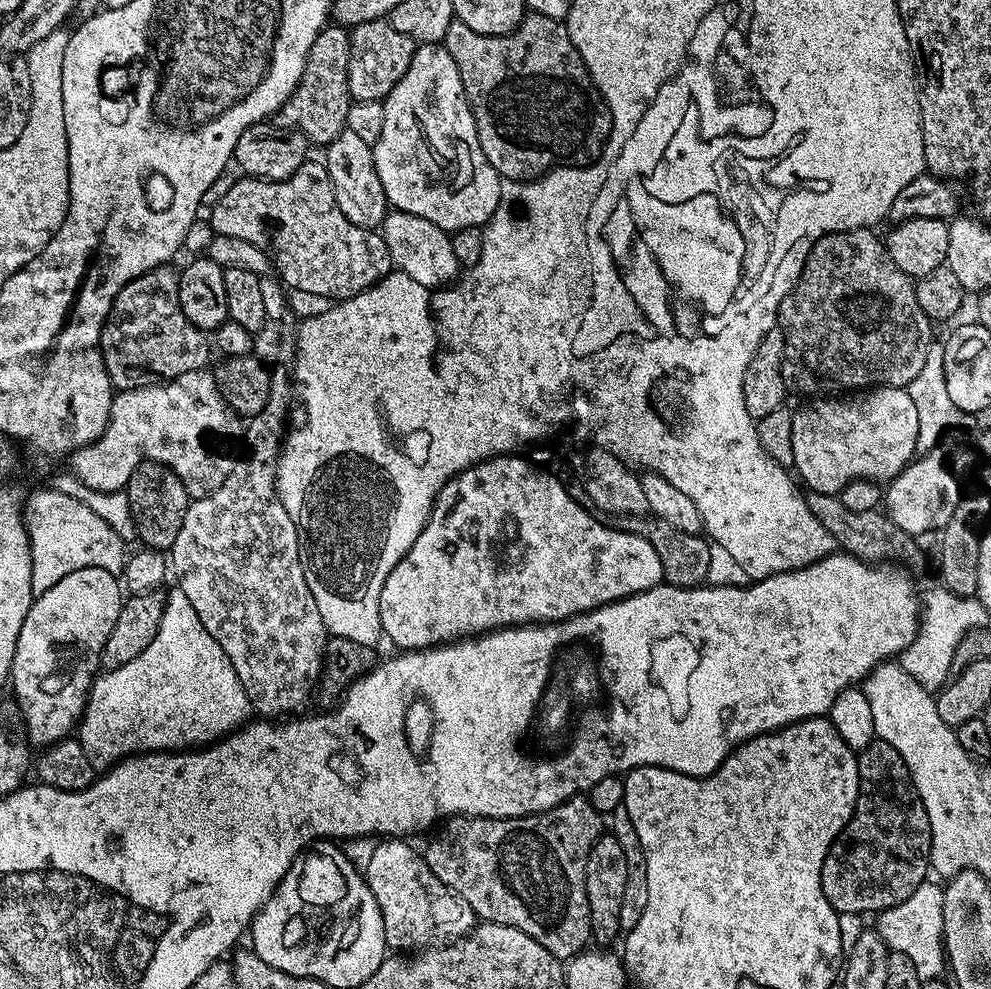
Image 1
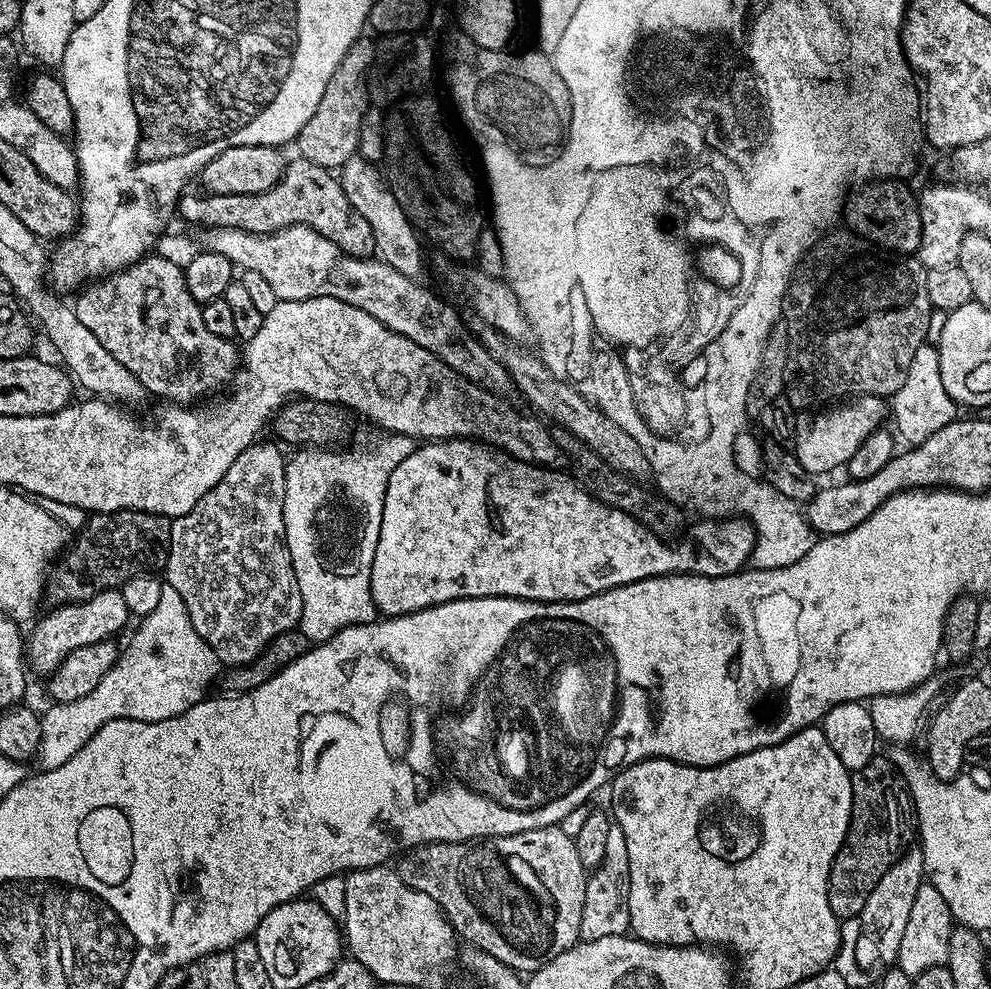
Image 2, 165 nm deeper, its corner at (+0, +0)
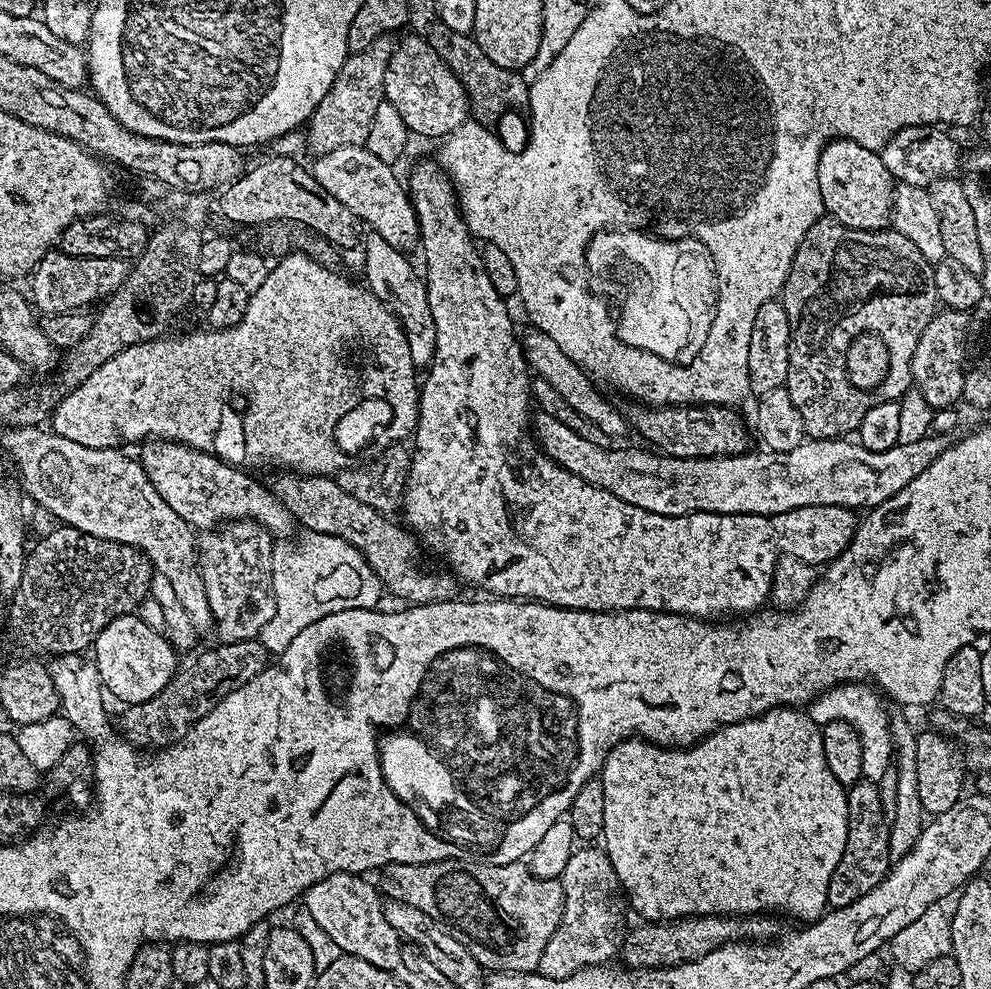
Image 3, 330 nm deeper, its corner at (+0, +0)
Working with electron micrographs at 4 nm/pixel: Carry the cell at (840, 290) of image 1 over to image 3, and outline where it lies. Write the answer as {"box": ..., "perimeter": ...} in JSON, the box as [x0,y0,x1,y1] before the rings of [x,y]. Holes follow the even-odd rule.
{"box":[782,214,938,440],"perimeter":[[[827,214],[806,230],[782,289],[782,303],[786,318],[790,318],[790,370],[786,387],[811,439],[835,440],[855,433],[872,400],[890,402],[888,396],[892,396],[899,401],[913,387],[912,332],[921,335],[938,308],[932,270],[933,265],[922,258],[918,246],[895,230],[854,230]],[[900,288],[916,288],[916,320],[912,320],[912,312],[900,316],[900,304],[896,304],[904,296]],[[860,328],[884,332],[884,340],[892,348],[892,372],[888,372],[888,380],[884,380],[884,388],[876,396],[848,388],[844,368],[840,368],[844,344]]]}

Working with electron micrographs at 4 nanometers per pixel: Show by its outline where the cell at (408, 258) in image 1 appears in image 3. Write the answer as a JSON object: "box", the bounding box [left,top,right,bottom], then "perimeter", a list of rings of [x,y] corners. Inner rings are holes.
{"box":[522,326,626,438],"perimeter":[[[535,326],[529,327],[529,329],[529,332],[525,336],[523,333],[522,336],[524,358],[528,362],[529,369],[536,376],[546,378],[546,382],[550,382],[550,386],[554,386],[554,390],[558,390],[558,394],[562,394],[562,398],[566,398],[569,406],[574,406],[574,410],[578,410],[578,414],[582,414],[582,418],[594,422],[594,426],[599,426],[609,438],[615,438],[626,432],[626,421],[621,409],[615,408],[591,384],[593,381],[590,379],[589,373],[578,367],[570,358],[566,358],[566,350],[562,350],[562,346],[558,346],[558,342],[554,342],[554,338],[550,338],[550,334],[540,331]]]}

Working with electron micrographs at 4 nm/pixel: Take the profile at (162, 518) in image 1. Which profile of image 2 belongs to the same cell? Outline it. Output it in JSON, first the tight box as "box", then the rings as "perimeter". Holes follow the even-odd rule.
{"box":[44,509,171,606],"perimeter":[[[126,509],[111,513],[93,513],[82,530],[75,535],[71,547],[51,569],[45,583],[44,596],[47,603],[48,600],[52,606],[80,603],[96,593],[115,591],[130,578],[138,577],[140,574],[156,574],[163,571],[168,565],[171,533],[171,519],[162,515]]]}

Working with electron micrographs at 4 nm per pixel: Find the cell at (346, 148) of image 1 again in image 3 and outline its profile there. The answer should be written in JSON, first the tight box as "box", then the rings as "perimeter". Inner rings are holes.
{"box":[363,231,436,370],"perimeter":[[[369,231],[363,237],[364,248],[364,277],[363,283],[368,291],[373,292],[384,305],[398,318],[402,330],[406,334],[406,342],[410,346],[412,365],[418,370],[424,370],[431,365],[436,349],[436,331],[434,330],[434,314],[430,314],[428,301],[428,286],[423,275],[412,269],[401,249],[390,246],[374,231]]]}

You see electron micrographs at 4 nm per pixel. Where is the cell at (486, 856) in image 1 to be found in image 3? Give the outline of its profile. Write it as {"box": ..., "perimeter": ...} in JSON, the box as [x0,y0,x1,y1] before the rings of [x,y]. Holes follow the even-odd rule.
{"box":[378,858,564,973],"perimeter":[[[465,858],[462,860],[443,860],[442,862],[426,862],[425,864],[388,864],[385,868],[379,869],[378,888],[381,893],[389,900],[397,900],[398,902],[406,902],[406,906],[414,906],[418,910],[422,910],[422,914],[430,914],[430,918],[434,918],[439,924],[444,925],[449,932],[454,934],[454,938],[458,938],[458,942],[462,942],[462,946],[470,952],[470,954],[479,963],[481,968],[489,973],[494,972],[535,972],[540,967],[540,959],[542,958],[542,950],[546,950],[546,942],[550,942],[550,938],[554,934],[554,930],[558,930],[560,919],[562,918],[562,910],[564,909],[564,891],[560,885],[559,879],[536,879],[527,867],[515,864],[490,864],[476,860]]]}

